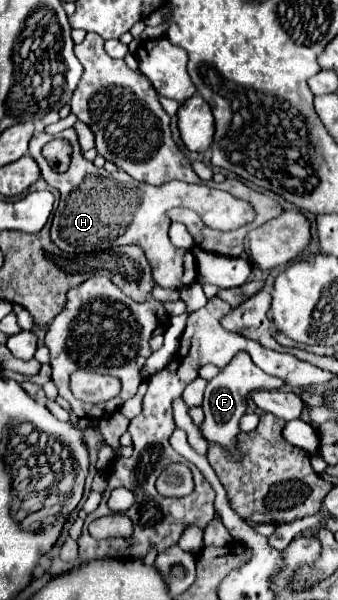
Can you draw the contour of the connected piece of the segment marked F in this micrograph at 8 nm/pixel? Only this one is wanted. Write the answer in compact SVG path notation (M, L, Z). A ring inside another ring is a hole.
M238 353L228 367L224 367L212 381L208 381L206 391L204 391L204 401L202 401L202 409L204 409L204 423L200 427L202 437L206 439L206 443L216 443L216 445L224 445L230 453L232 461L240 461L242 453L236 447L236 437L242 433L240 431L240 419L248 409L248 395L254 393L256 389L280 389L284 387L286 381L280 377L272 377L268 373L264 373L262 369L258 369L252 359L246 353Z

